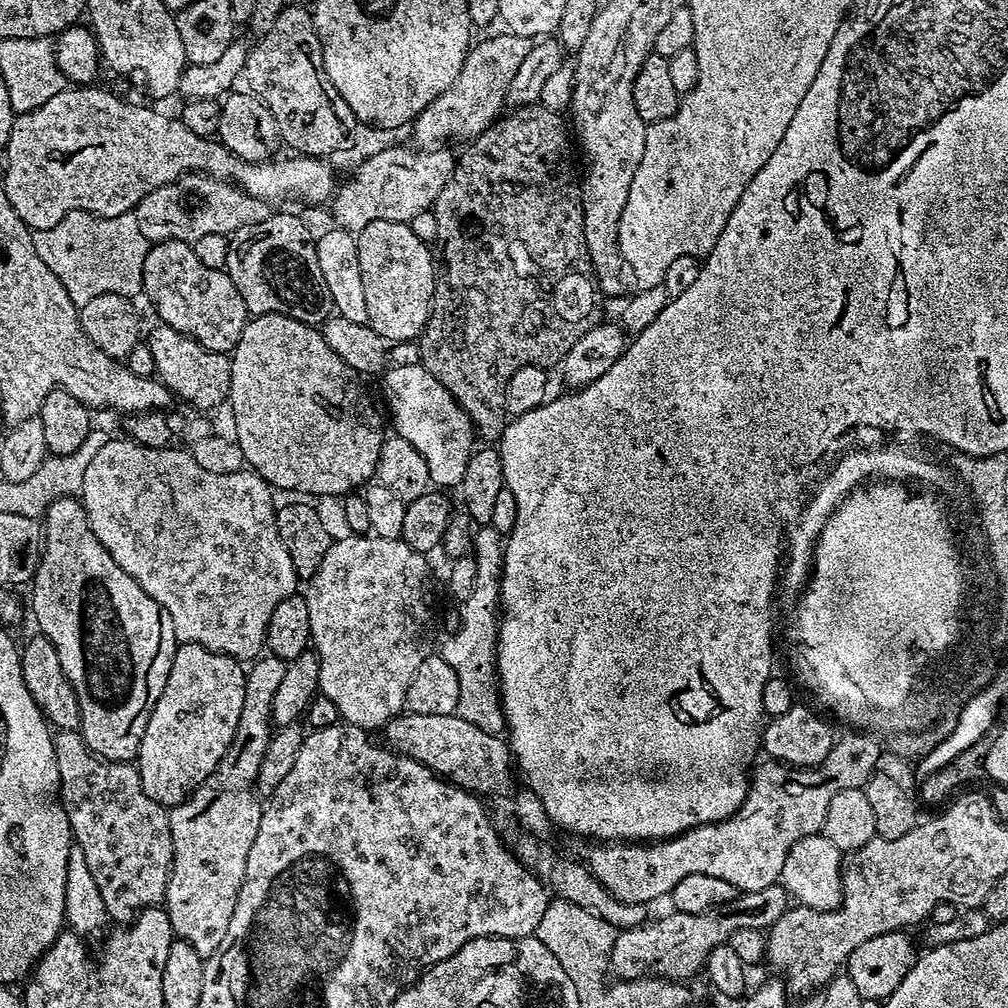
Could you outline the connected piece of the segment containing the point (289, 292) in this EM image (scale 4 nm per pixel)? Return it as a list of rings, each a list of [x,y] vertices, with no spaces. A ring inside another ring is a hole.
[[[288,212],[269,214],[262,222],[249,228],[238,230],[234,234],[234,247],[231,249],[226,269],[234,286],[242,294],[249,313],[257,316],[289,316],[303,324],[323,325],[334,309],[330,298],[330,286],[322,276],[322,265],[318,262],[316,249],[317,237],[312,236],[308,224],[300,216],[291,216]]]

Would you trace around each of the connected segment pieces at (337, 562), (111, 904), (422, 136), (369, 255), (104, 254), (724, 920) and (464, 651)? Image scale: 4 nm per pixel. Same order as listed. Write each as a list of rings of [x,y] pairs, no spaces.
[[[347,535],[333,541],[310,582],[310,644],[320,660],[319,691],[338,706],[341,721],[365,730],[380,730],[405,711],[410,684],[437,651],[434,580],[427,555],[414,550],[402,538]]]
[[[57,731],[52,737],[52,745],[60,775],[60,802],[72,827],[72,839],[82,850],[86,864],[90,866],[90,874],[94,874],[94,883],[102,894],[102,902],[106,902],[109,917],[115,923],[117,920],[117,925],[127,926],[135,921],[143,909],[163,905],[168,895],[175,852],[169,809],[154,802],[154,798],[142,790],[140,769],[135,763],[114,764],[110,760],[100,759],[90,751],[79,731]]]
[[[509,32],[501,33],[482,41],[480,45],[477,43],[464,59],[456,81],[441,96],[434,98],[434,102],[412,121],[411,143],[417,149],[433,152],[436,148],[451,145],[451,140],[471,142],[499,119],[504,110],[504,98],[507,92],[509,95],[518,67],[531,48],[527,37]]]
[[[385,220],[370,222],[370,226],[356,233],[356,241],[370,310],[367,324],[389,342],[415,341],[423,336],[424,327],[432,317],[438,287],[438,260],[432,257],[430,244],[418,238],[411,223]]]
[[[71,212],[66,216],[66,218],[62,218],[62,222],[58,224],[58,226],[52,226],[50,230],[42,230],[41,232],[35,233],[36,241],[34,242],[34,250],[38,250],[38,258],[42,258],[42,262],[46,262],[46,266],[50,266],[50,270],[54,270],[54,274],[58,274],[58,282],[62,282],[62,286],[66,286],[66,294],[70,294],[70,298],[74,301],[77,306],[82,306],[86,302],[90,302],[94,298],[98,298],[102,294],[122,294],[123,296],[127,296],[129,298],[135,297],[135,292],[138,293],[144,287],[144,263],[146,262],[146,256],[148,254],[148,250],[150,247],[150,242],[146,237],[142,234],[142,230],[140,229],[140,222],[136,219],[135,215],[129,214],[126,216],[115,216],[114,218],[106,218],[105,216],[95,216],[94,214],[90,214],[89,212]]]
[[[760,908],[757,912],[732,912],[729,916],[709,914],[695,916],[673,911],[654,924],[645,923],[638,928],[625,928],[616,937],[612,951],[611,971],[621,981],[632,982],[637,978],[667,978],[673,982],[688,982],[691,976],[705,971],[708,956],[720,944],[727,944],[731,936],[743,928],[761,927],[768,912]]]
[[[481,525],[472,536],[472,556],[479,578],[462,608],[463,624],[456,634],[440,644],[440,655],[458,676],[457,715],[487,733],[501,735],[506,728],[500,697],[496,655],[499,645],[501,574],[504,568],[504,536],[491,525]]]

